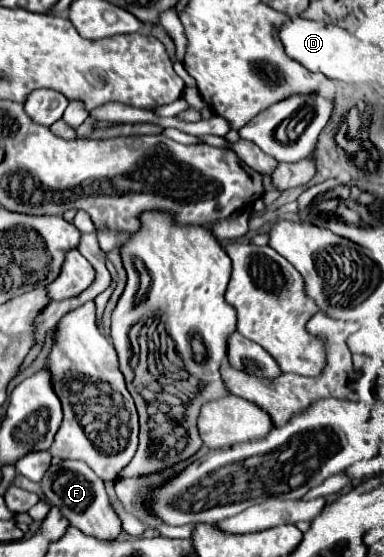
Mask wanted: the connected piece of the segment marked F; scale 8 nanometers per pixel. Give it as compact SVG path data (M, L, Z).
M62 461L60 465L52 465L42 479L42 493L48 501L62 511L62 515L70 521L72 527L80 529L84 535L96 537L100 541L116 541L122 531L120 517L112 511L108 495L104 491L102 479L82 461Z

